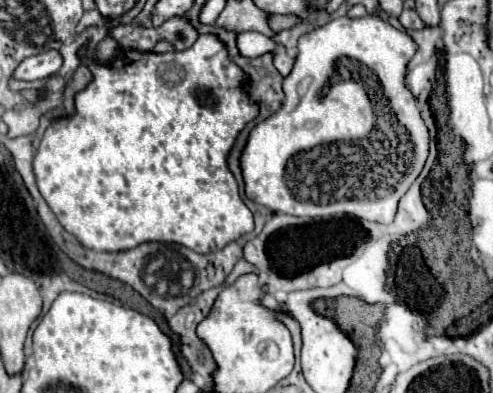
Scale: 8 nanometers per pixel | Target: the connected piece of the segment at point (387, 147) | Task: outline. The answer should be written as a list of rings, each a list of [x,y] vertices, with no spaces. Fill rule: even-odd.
[[[344,16],[302,34],[296,64],[284,78],[284,104],[276,114],[254,126],[240,154],[246,198],[280,214],[308,218],[356,216],[390,224],[396,216],[398,200],[416,180],[428,158],[428,128],[412,92],[404,84],[406,64],[414,52],[414,40],[378,16]],[[388,108],[400,130],[388,126]]]

